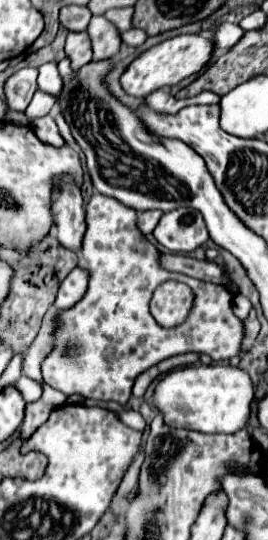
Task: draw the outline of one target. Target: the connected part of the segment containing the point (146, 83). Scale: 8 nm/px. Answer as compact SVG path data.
M178 35L172 39L166 39L150 49L146 49L142 55L138 55L122 73L120 85L122 89L132 95L132 97L146 97L148 93L160 89L160 87L170 87L186 79L188 75L194 75L202 71L214 57L212 57L214 45L212 39L204 39L200 35Z

